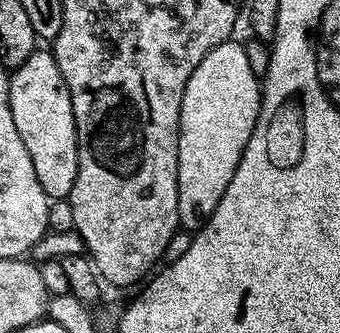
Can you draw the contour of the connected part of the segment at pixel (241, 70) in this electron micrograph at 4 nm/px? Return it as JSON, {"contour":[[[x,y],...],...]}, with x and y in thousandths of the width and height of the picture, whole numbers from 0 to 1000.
{"contour":[[[694,117],[629,141],[559,225],[535,285],[524,417],[524,658],[544,691],[591,688],[665,586],[753,378],[768,276],[768,234],[735,213],[718,138]]]}

